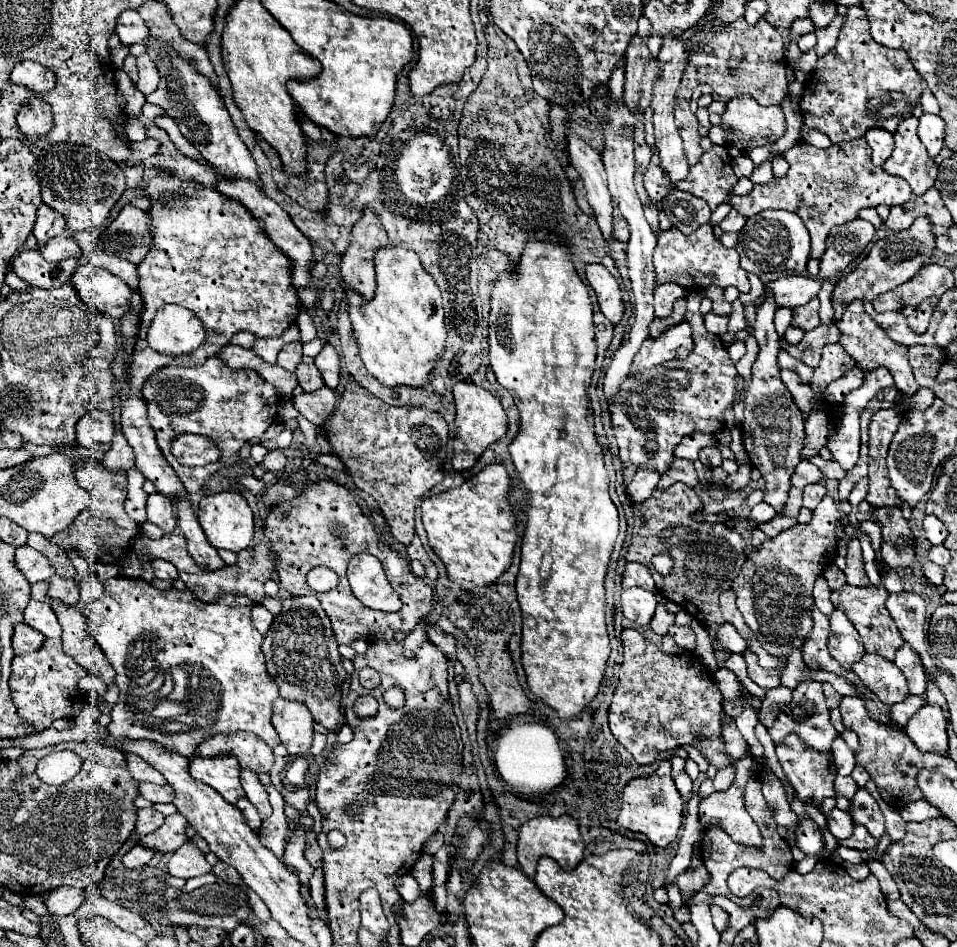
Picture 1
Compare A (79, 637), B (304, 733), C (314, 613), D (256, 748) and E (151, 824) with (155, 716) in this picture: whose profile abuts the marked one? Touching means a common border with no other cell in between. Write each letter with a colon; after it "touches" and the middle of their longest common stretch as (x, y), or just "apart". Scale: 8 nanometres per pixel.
A: touches (97, 644)
B: touches (272, 723)
C: touches (267, 668)
D: touches (233, 732)
E: apart

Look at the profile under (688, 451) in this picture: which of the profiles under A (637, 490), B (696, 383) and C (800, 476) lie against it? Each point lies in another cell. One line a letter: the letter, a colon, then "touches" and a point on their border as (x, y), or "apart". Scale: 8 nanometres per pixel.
A: apart
B: touches (687, 434)
C: apart

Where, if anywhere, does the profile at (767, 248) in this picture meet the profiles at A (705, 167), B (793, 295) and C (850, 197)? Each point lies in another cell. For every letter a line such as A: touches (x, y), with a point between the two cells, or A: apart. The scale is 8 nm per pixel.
A: apart
B: touches (794, 273)
C: touches (790, 212)

